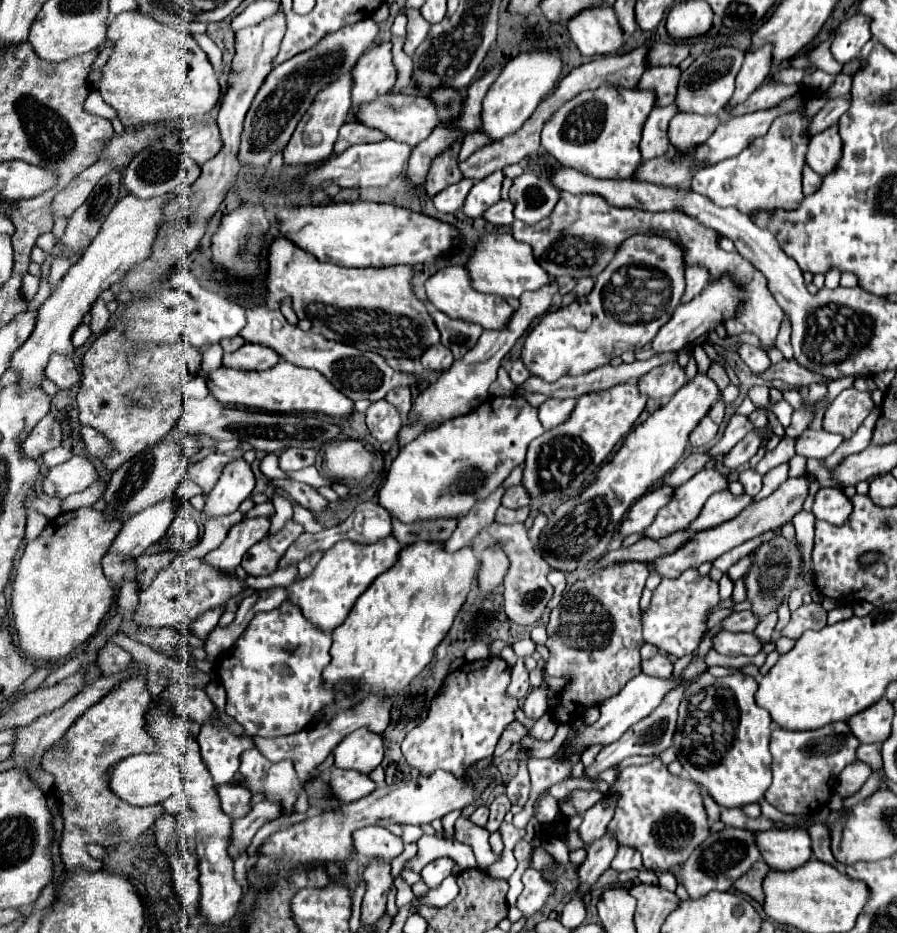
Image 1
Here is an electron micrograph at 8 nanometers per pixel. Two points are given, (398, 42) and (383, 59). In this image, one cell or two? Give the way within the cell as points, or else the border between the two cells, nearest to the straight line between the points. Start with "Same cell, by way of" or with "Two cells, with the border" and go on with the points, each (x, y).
Two cells, with the border (391, 41), (393, 44), (393, 63), (395, 64), (395, 68), (397, 68), (397, 82), (395, 83), (395, 86), (392, 88), (391, 93)

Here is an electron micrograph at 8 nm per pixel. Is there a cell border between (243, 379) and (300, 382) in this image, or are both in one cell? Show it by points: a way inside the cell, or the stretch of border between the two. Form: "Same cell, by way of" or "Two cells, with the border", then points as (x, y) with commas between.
Same cell, by way of (272, 387)

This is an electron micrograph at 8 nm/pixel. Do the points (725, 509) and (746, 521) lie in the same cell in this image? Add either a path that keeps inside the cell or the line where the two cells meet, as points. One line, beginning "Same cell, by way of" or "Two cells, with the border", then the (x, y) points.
Two cells, with the border (694, 535), (733, 520), (755, 500)

